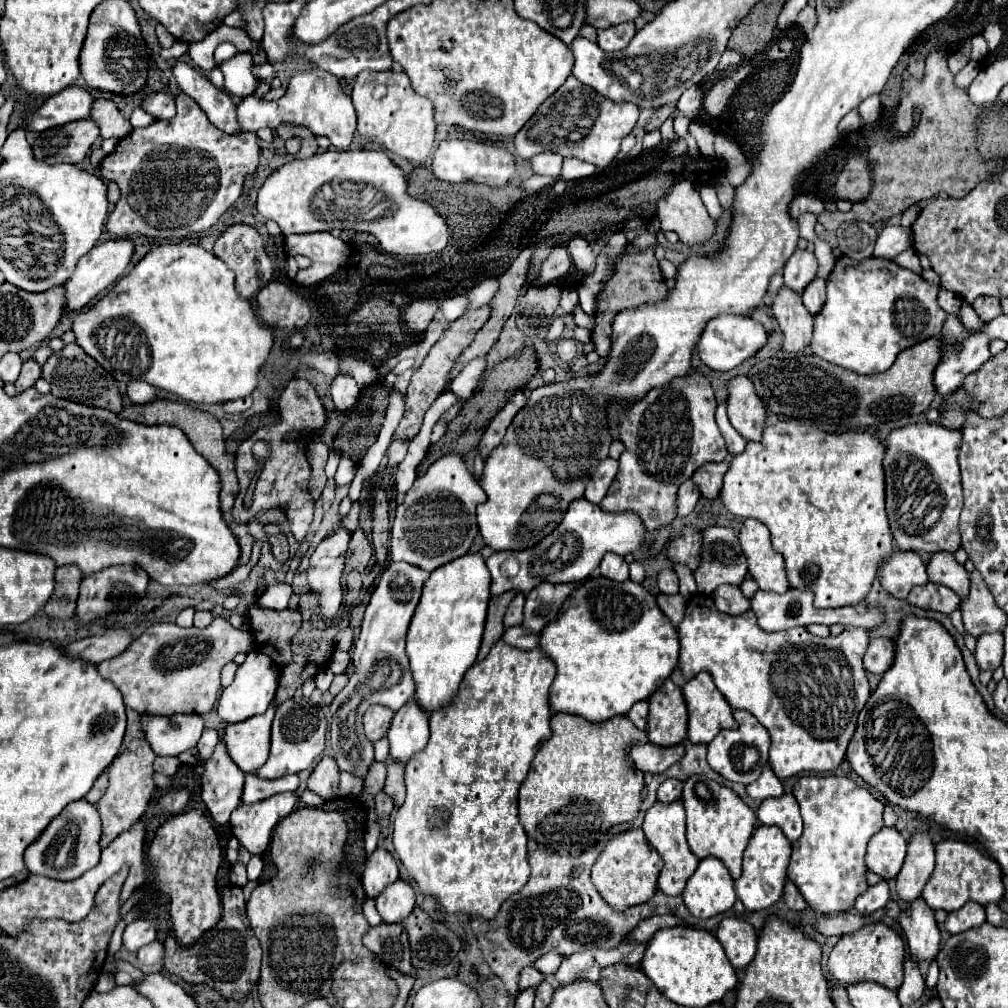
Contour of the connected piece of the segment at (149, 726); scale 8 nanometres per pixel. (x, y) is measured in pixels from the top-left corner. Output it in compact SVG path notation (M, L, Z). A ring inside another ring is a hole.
M142 714L140 726L150 748L158 756L178 756L180 752L194 748L204 730L202 718L194 714L174 714L164 718L154 714Z

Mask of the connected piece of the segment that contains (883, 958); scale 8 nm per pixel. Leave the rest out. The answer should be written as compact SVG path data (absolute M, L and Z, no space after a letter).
M876 922L876 924L868 924L860 930L856 930L852 934L840 936L838 944L830 952L826 966L828 966L828 972L832 974L832 978L844 986L862 982L862 980L872 980L890 990L896 990L904 976L904 972L902 972L904 958L906 958L906 944L904 944L902 936L896 930L892 930L888 924Z

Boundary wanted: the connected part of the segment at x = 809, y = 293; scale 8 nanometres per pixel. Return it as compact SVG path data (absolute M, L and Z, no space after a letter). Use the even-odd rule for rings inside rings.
M814 278L802 292L802 302L810 314L816 314L816 310L820 310L824 298L826 298L826 284L820 278Z

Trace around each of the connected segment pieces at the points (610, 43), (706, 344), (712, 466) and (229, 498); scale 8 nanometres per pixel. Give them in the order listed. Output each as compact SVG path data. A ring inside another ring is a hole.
M630 22L612 26L606 30L598 30L598 46L606 52L618 52L630 44L634 34L636 34L636 28Z
M722 314L722 316L716 316L714 320L708 322L696 350L708 368L728 372L728 370L740 366L742 362L746 362L748 358L752 358L754 354L758 354L766 346L766 342L768 342L768 334L760 322L754 322L750 316Z
M730 460L704 464L704 466L700 466L700 470L696 470L690 476L690 480L700 488L700 492L702 492L704 498L716 498L718 496L718 490L722 486L722 476L728 470L728 462Z
M156 400L156 402L150 402L150 404L144 404L144 406L128 406L120 412L120 418L126 418L126 420L132 420L132 422L138 422L138 424L168 424L168 426L176 426L180 428L190 444L204 456L204 460L208 460L208 464L218 472L220 476L220 508L222 512L230 512L232 506L234 506L234 500L236 500L236 494L238 494L238 480L236 480L236 472L234 472L234 456L230 452L226 452L226 446L224 446L224 434L222 434L222 426L220 422L210 414L210 412L202 412L202 410L196 410L196 408L190 408L190 406L184 406L184 404L178 404L178 402L172 402L172 400Z

